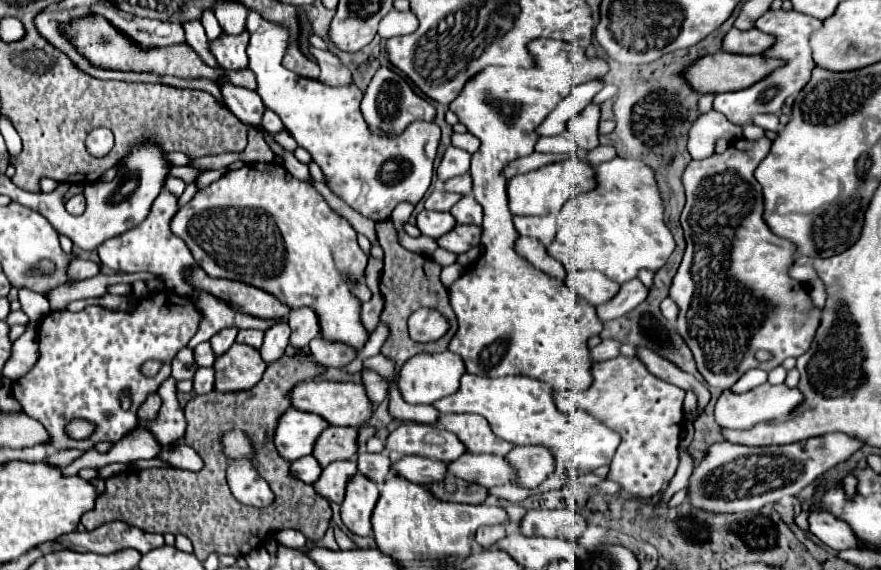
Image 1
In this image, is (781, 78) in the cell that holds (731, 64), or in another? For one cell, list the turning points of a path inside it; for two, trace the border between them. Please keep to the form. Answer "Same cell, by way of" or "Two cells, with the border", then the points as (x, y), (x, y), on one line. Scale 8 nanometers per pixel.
Two cells, with the border (716, 94), (747, 89), (759, 83), (763, 78), (770, 75), (771, 72), (783, 67), (783, 59), (766, 57), (764, 54)

